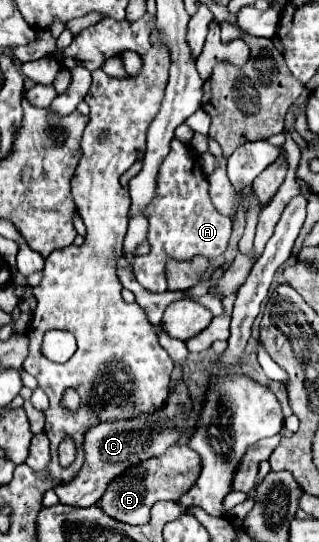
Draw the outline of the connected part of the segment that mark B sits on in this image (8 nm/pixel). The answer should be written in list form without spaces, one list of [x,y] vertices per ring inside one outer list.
[[[174,445],[168,449],[162,457],[150,457],[150,461],[142,461],[142,465],[134,465],[122,473],[122,477],[116,477],[110,483],[110,489],[100,497],[96,503],[116,521],[128,523],[128,525],[146,525],[150,521],[150,509],[158,501],[170,501],[182,497],[190,485],[198,479],[200,473],[200,457],[194,453],[188,445]]]

